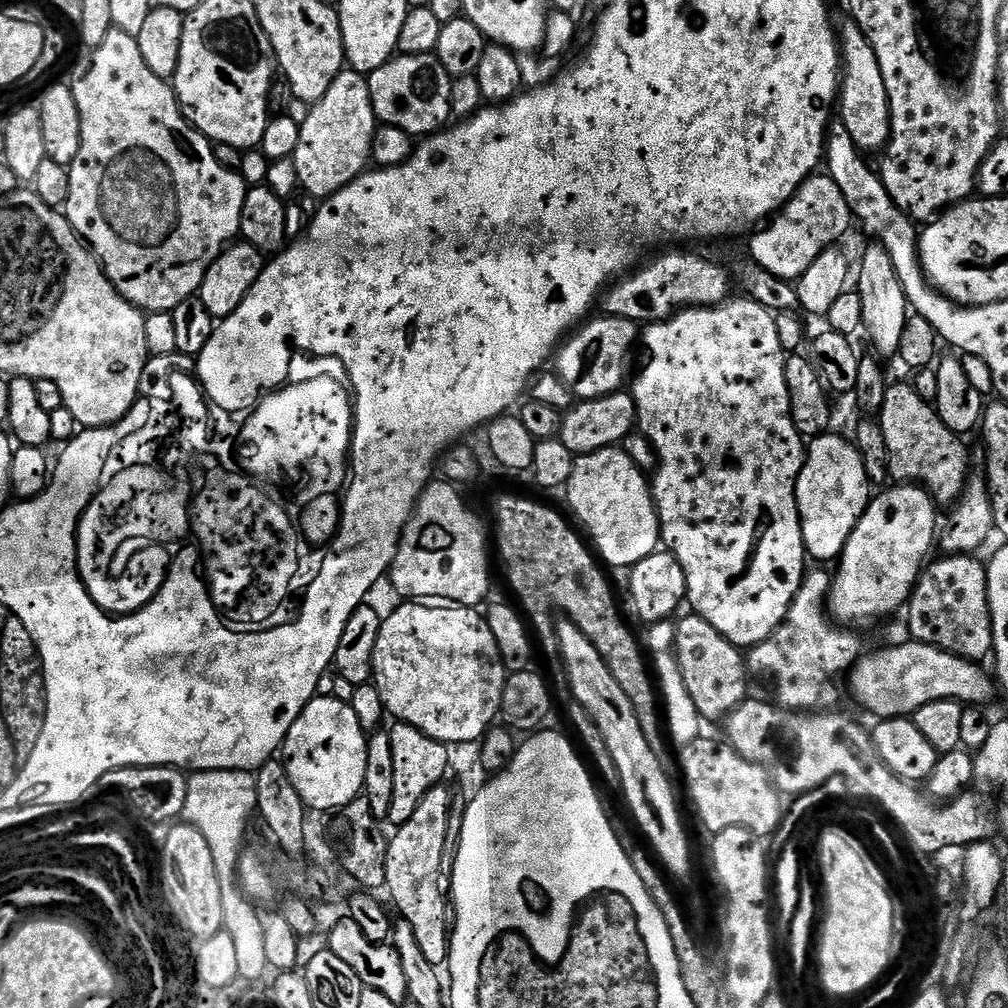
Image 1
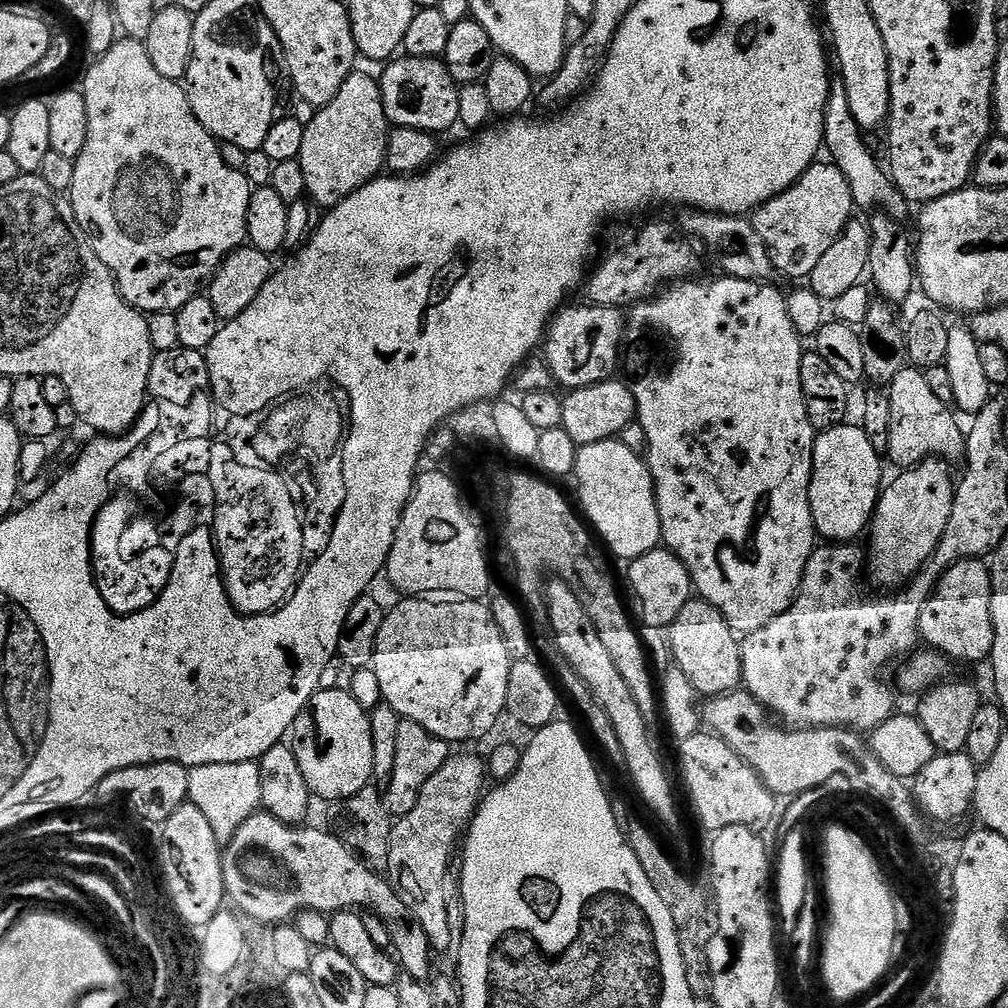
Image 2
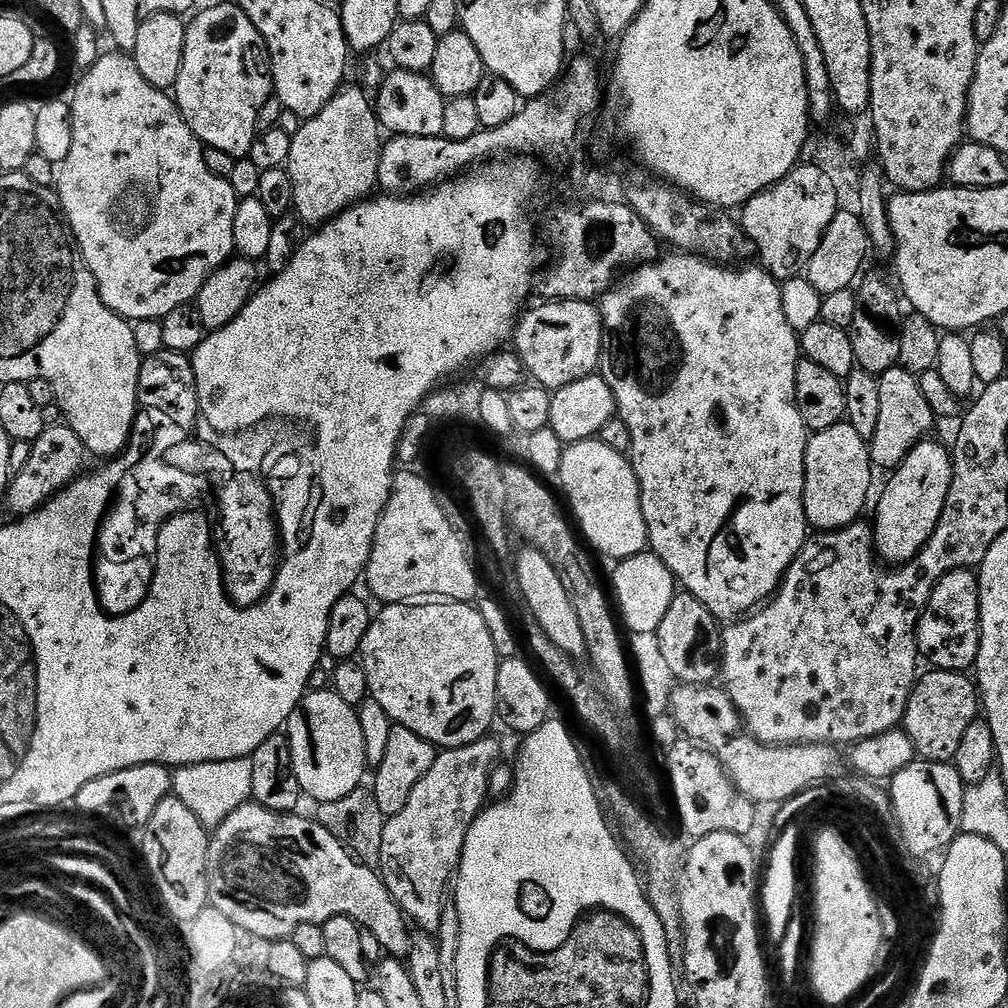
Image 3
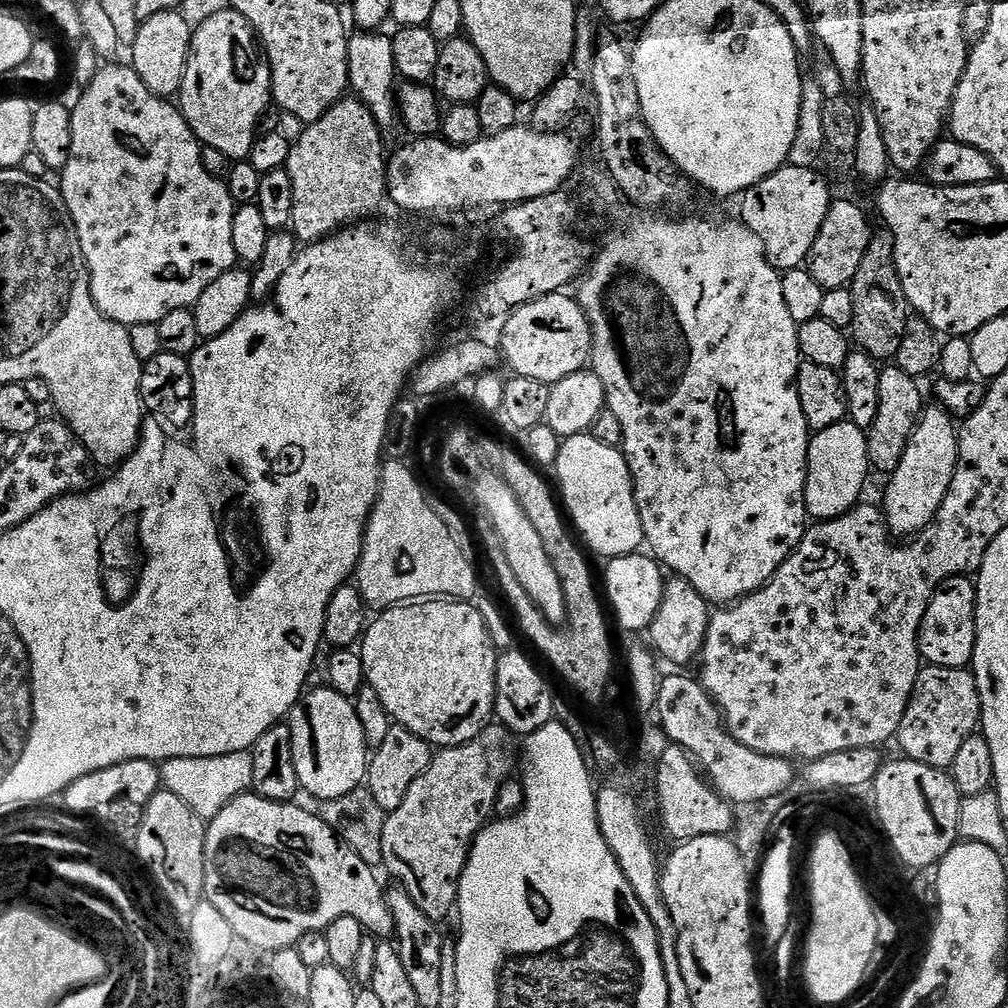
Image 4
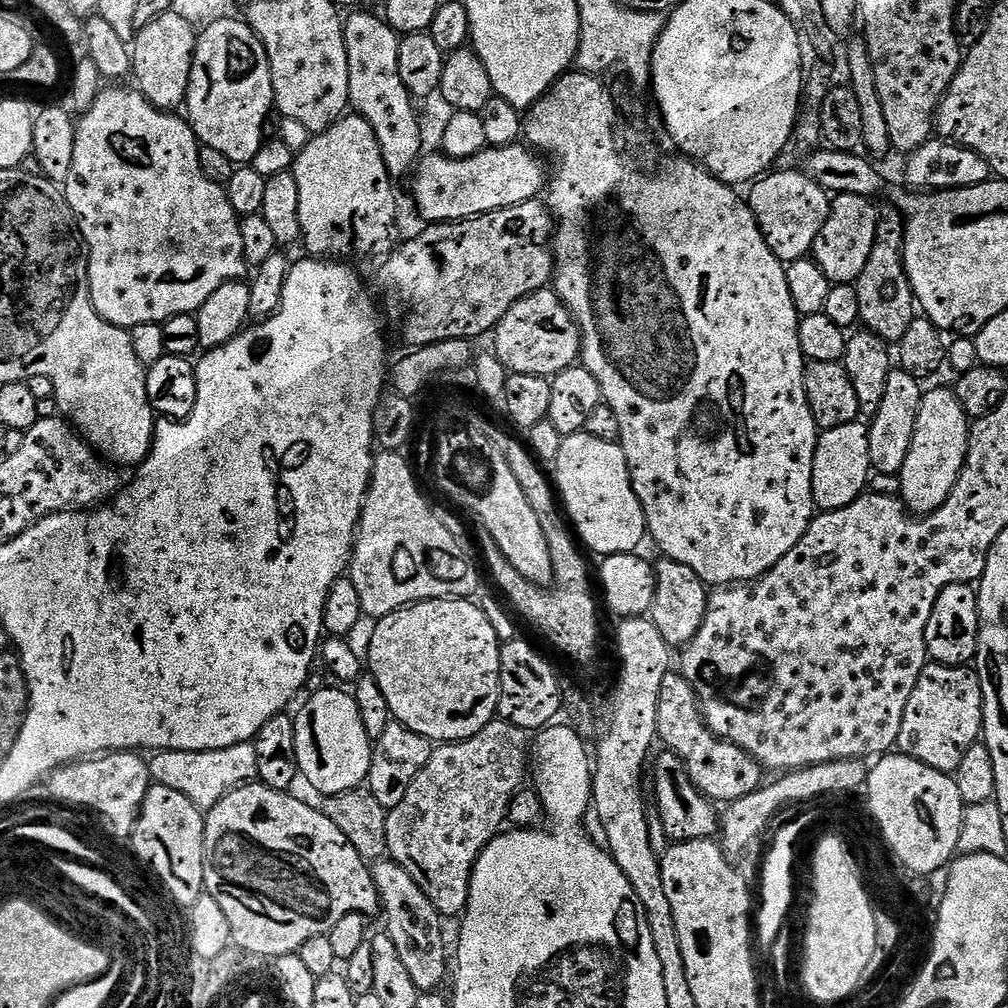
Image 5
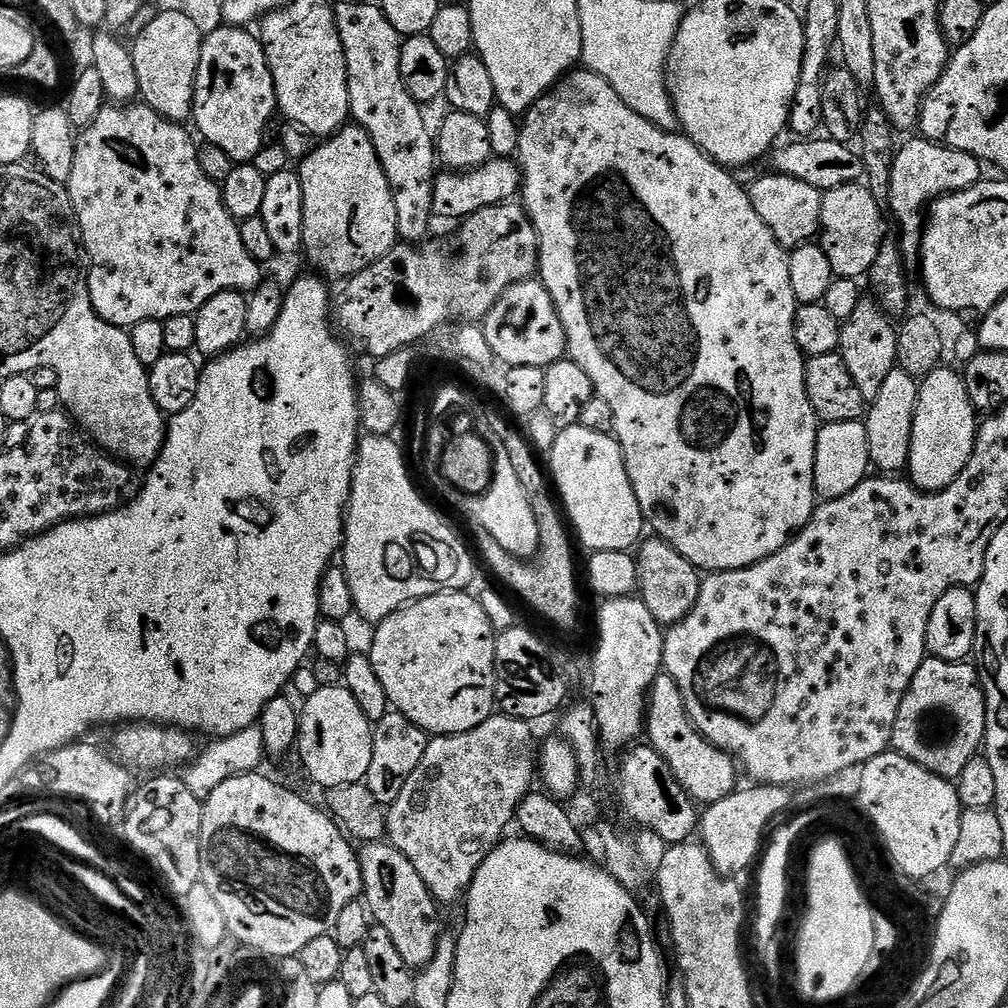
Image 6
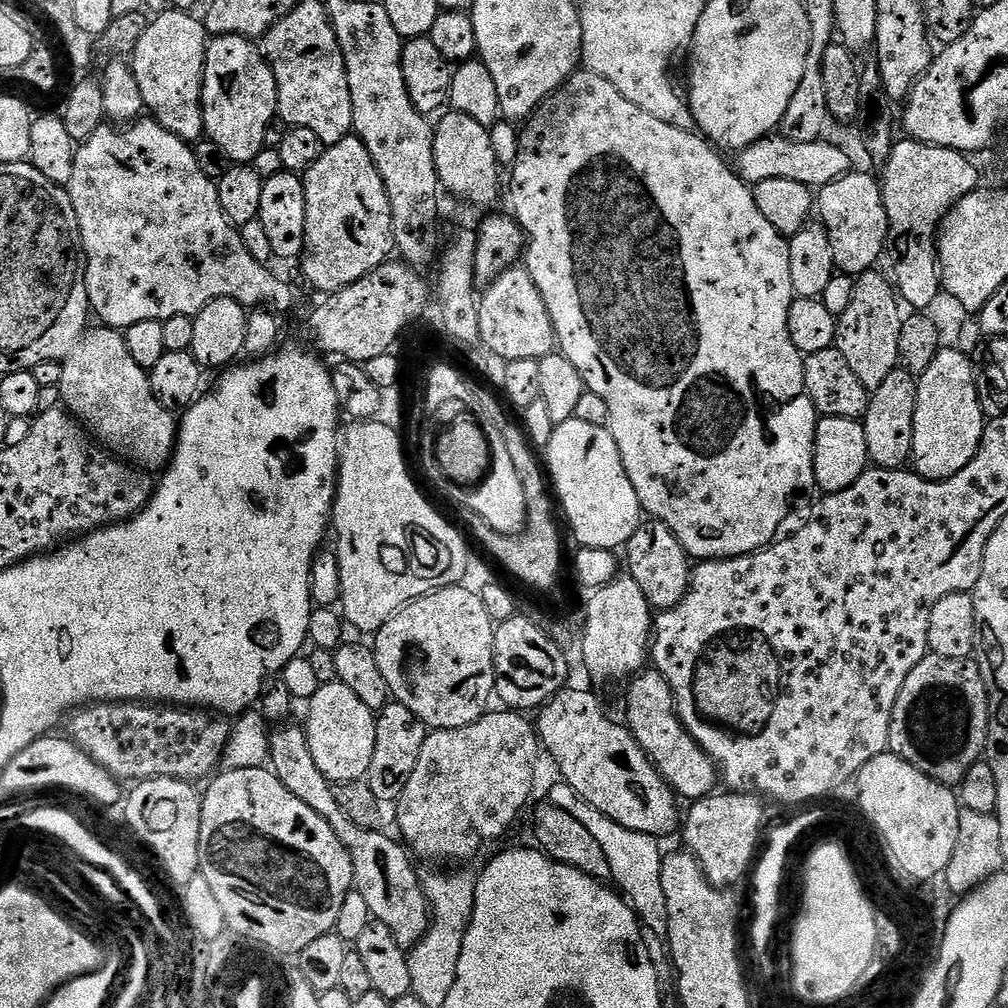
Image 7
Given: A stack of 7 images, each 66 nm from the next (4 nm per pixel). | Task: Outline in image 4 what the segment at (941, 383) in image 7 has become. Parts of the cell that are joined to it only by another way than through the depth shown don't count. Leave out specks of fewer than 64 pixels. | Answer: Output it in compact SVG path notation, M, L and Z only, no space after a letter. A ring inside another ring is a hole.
M928 406L923 409L919 424L908 440L906 450L902 454L902 462L887 477L888 489L884 492L882 511L888 527L896 538L912 538L924 531L935 520L942 502L952 485L952 479L960 457L960 437L954 417L942 407Z

